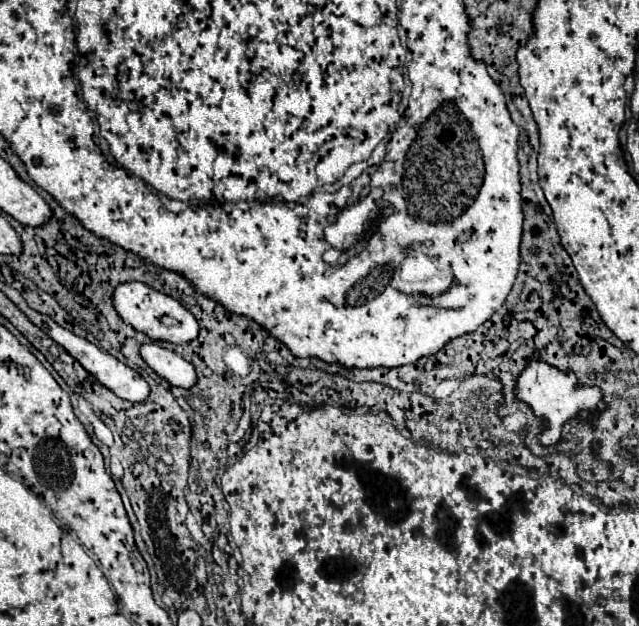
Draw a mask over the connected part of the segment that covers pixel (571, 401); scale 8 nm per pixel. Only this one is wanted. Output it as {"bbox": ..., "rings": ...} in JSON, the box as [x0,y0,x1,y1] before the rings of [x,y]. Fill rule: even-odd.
{"bbox":[517,357,603,445],"rings":[[[531,357],[525,371],[517,379],[517,397],[533,407],[537,417],[545,417],[545,429],[539,435],[543,445],[551,445],[561,441],[561,427],[571,417],[587,417],[591,413],[599,413],[603,409],[601,393],[597,387],[579,387],[573,373],[561,373],[555,367]]]}

